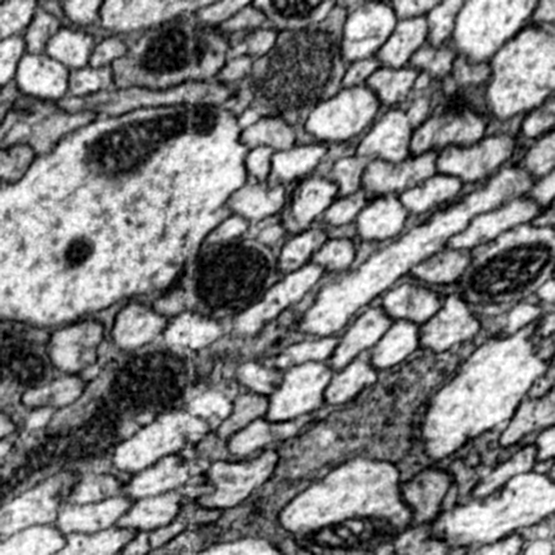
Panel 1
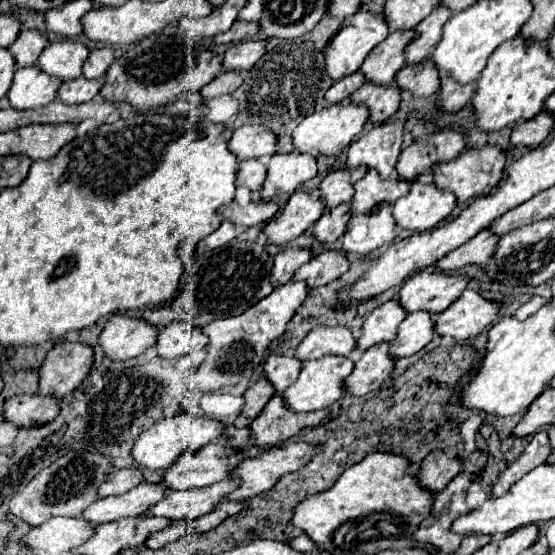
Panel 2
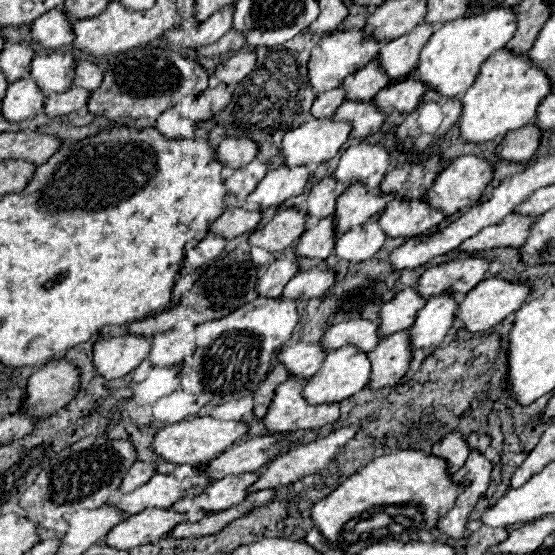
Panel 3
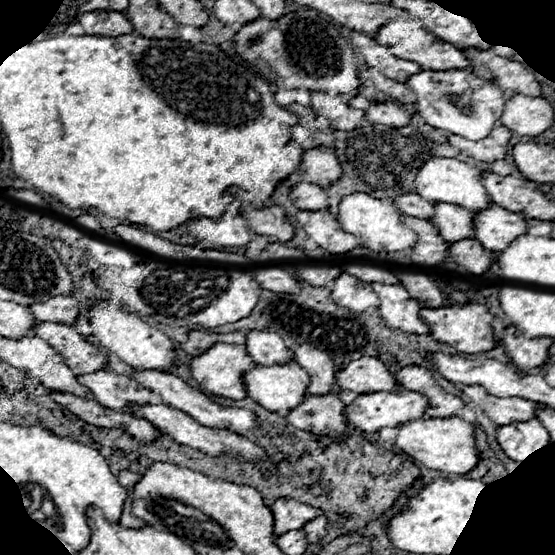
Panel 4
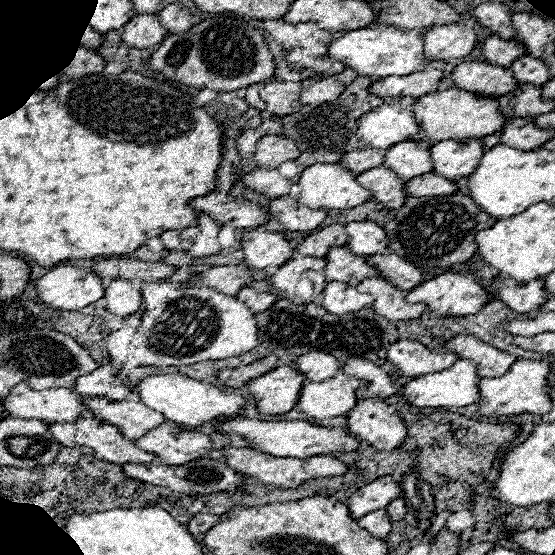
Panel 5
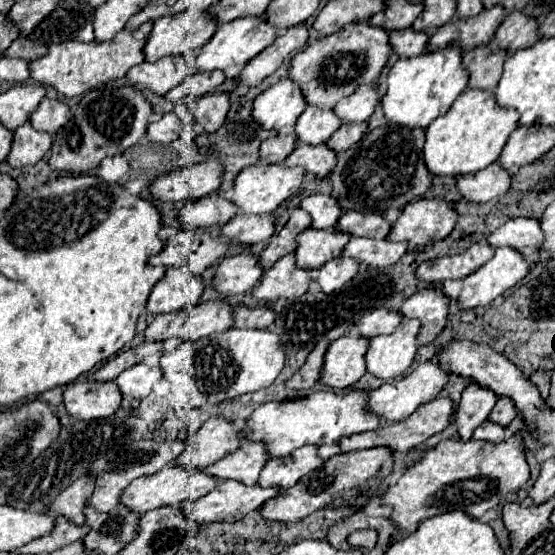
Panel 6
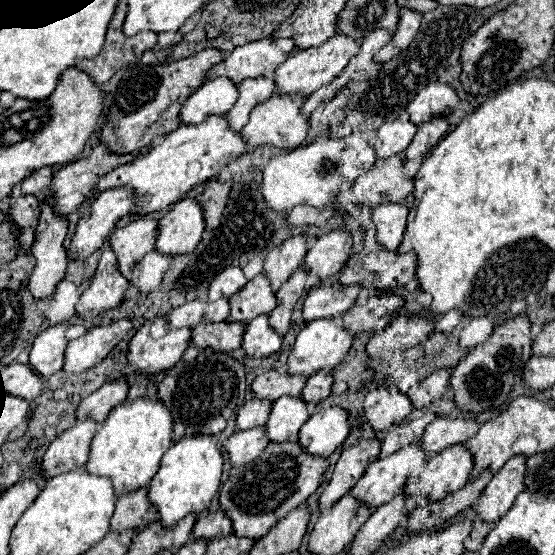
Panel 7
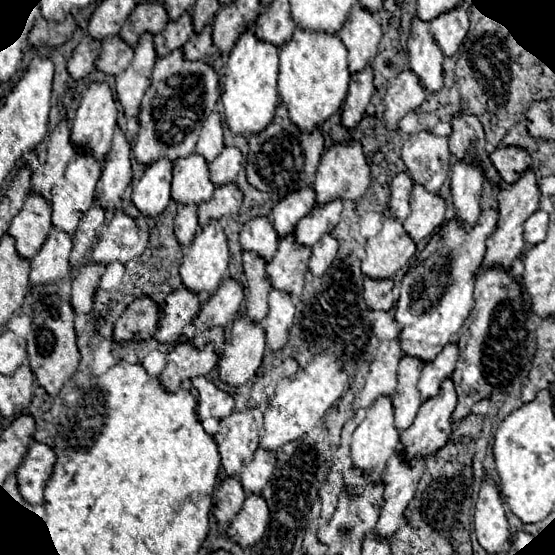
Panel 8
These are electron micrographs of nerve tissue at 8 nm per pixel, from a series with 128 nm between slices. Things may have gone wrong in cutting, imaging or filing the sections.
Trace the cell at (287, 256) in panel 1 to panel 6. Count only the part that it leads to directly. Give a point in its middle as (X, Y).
(208, 317)

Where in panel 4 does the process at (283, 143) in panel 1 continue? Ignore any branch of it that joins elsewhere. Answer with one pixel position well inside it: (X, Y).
(321, 165)

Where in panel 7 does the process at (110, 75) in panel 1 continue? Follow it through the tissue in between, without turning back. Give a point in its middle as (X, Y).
(554, 338)

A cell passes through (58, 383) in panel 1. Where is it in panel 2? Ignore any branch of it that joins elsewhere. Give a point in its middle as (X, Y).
(22, 410)

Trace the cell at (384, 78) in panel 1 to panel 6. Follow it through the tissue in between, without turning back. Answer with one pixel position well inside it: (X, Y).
(319, 160)

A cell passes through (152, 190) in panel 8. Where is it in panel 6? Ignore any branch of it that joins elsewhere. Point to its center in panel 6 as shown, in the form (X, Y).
(278, 108)

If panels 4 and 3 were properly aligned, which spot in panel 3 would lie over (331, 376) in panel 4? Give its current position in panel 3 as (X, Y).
(395, 321)

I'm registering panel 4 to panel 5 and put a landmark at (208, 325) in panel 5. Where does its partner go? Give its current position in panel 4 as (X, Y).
(200, 286)

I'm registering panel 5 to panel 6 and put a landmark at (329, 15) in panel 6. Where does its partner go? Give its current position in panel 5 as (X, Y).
(452, 75)

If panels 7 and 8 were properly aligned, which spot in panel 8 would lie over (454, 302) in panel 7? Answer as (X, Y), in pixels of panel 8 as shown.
(115, 351)

